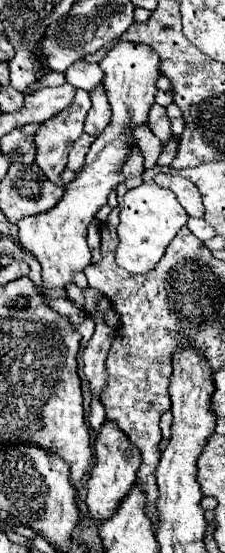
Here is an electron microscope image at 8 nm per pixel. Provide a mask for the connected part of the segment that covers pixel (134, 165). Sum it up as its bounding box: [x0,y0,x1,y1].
[118,149,144,204]

